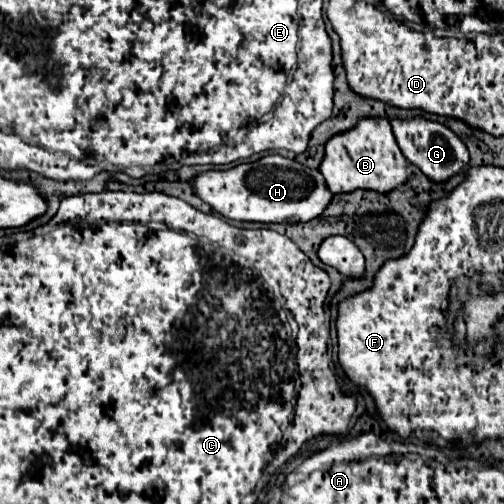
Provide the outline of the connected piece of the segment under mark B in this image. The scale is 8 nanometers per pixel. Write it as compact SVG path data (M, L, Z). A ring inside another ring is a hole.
M364 116L360 118L350 130L346 132L338 132L332 138L326 140L324 144L324 160L318 166L320 174L326 180L326 186L330 192L338 194L338 192L352 192L356 188L368 188L368 190L378 190L378 192L388 192L392 188L396 188L398 184L402 184L406 180L406 158L400 152L390 122L386 118L374 118L374 116Z

